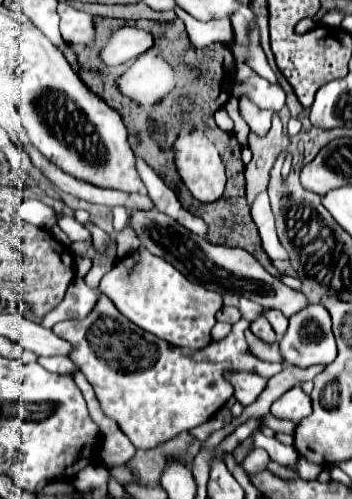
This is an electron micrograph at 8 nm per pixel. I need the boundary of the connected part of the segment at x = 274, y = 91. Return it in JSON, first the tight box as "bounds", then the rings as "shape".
{"bounds":[235,77,285,113],"shape":[[[253,77],[245,83],[239,81],[235,89],[235,97],[247,95],[259,109],[269,109],[273,113],[279,113],[285,107],[285,91],[279,83],[269,83],[267,79]]]}

